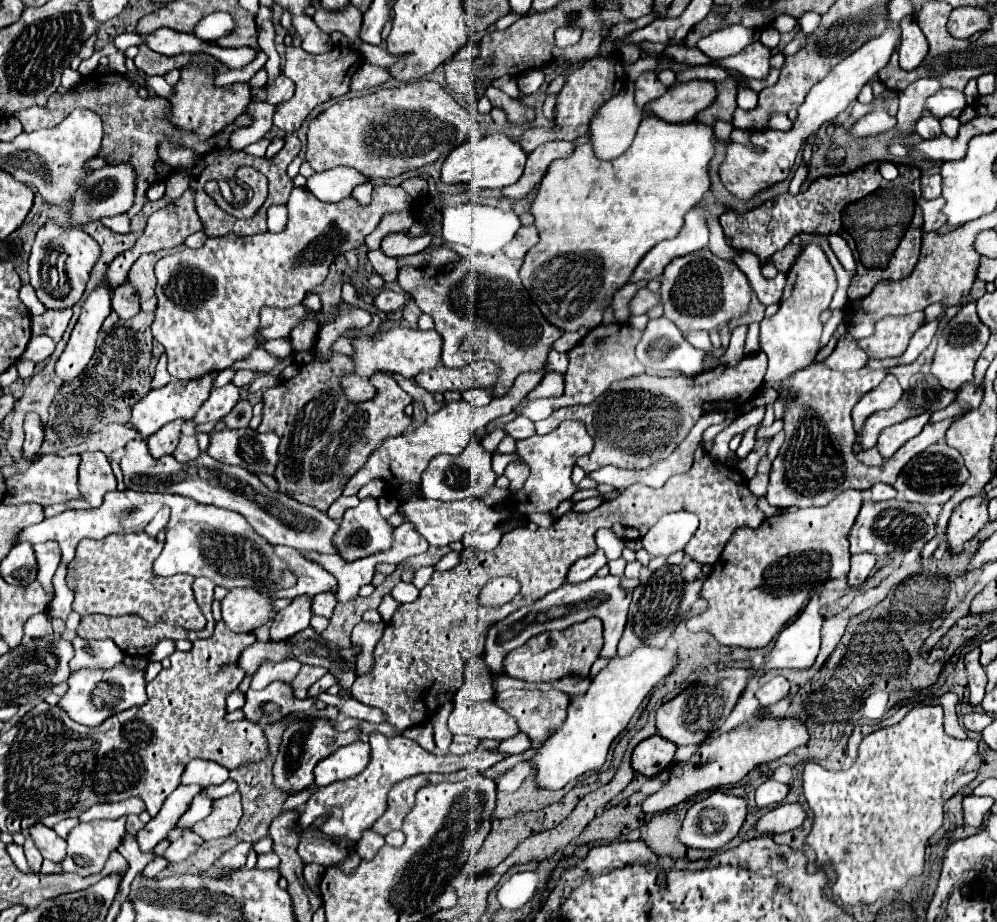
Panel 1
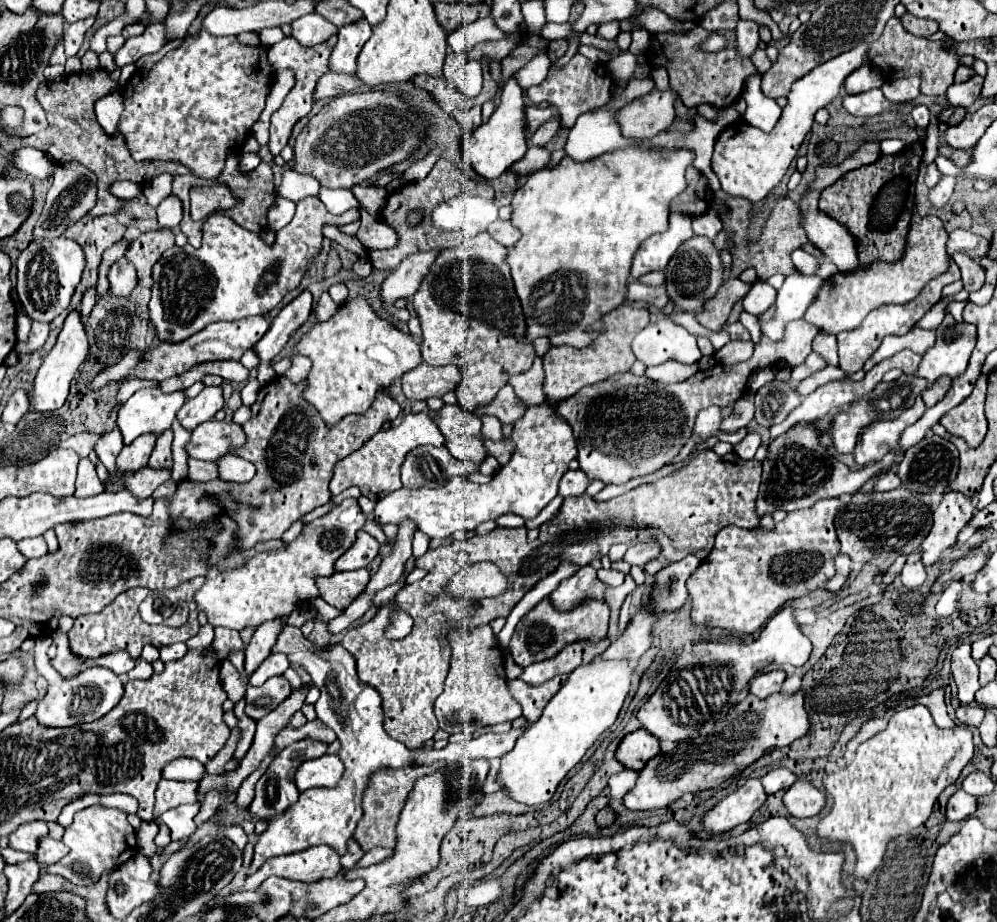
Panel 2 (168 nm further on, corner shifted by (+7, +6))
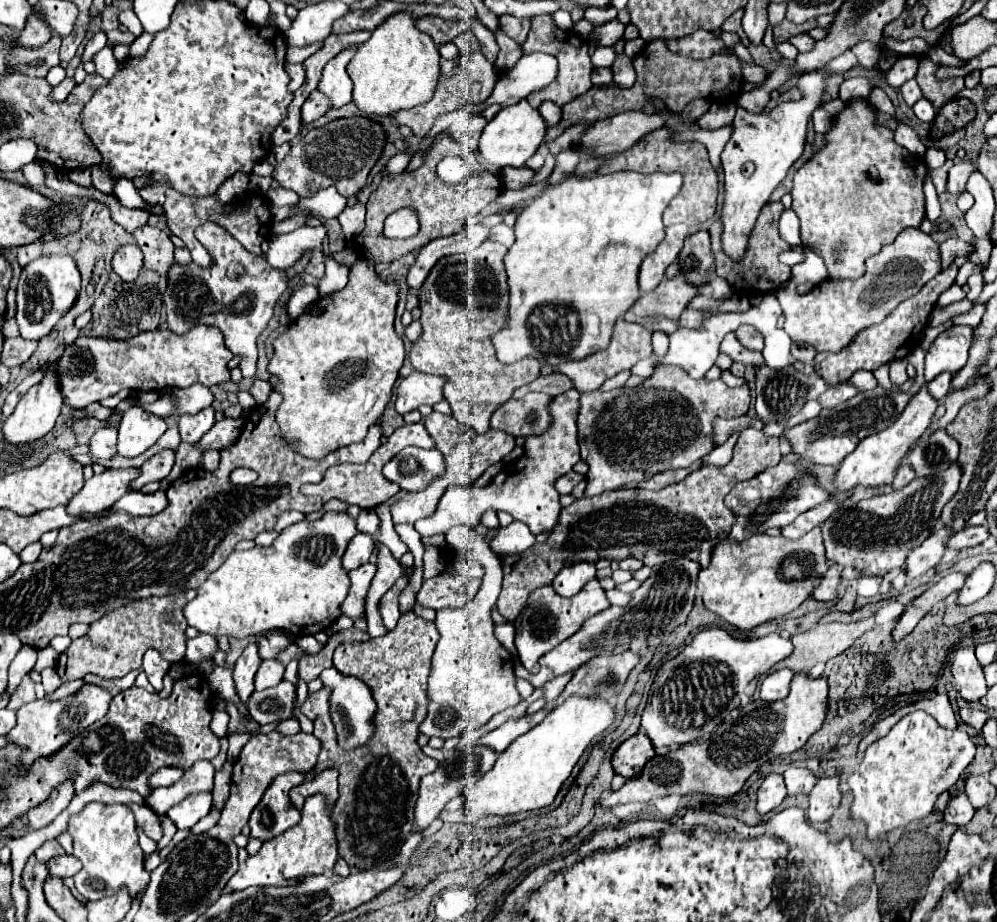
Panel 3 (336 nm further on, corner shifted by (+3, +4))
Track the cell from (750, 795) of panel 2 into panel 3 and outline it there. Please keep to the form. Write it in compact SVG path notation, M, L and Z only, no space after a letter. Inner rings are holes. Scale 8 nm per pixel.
M768 774L758 790L758 812L764 816L772 810L776 810L786 798L786 786L784 786L784 778L780 774Z

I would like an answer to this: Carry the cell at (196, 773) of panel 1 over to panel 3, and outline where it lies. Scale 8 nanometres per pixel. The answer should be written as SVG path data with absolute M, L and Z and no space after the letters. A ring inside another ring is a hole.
M160 768L158 772L154 772L154 776L150 776L150 790L176 784L182 778L182 774L184 772L180 768Z

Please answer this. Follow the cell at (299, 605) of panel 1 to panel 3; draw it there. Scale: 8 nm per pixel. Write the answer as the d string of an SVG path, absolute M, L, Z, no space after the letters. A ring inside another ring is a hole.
M250 644L250 646L242 652L242 656L238 658L238 662L234 664L234 674L232 674L232 678L234 678L236 694L238 694L238 698L240 698L242 704L246 704L248 698L250 698L250 694L254 692L254 674L256 674L256 670L258 670L260 662L262 662L262 660L260 660L260 656L258 656L256 644Z

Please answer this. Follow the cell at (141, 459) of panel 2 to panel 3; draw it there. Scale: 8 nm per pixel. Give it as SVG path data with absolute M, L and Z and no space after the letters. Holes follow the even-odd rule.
M136 468L104 470L84 482L84 488L66 504L70 516L98 514L112 508L126 492L130 492L130 480L138 476Z

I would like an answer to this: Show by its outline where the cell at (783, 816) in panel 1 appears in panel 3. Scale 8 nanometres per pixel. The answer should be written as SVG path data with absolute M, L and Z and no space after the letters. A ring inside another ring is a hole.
M840 776L820 778L810 792L810 806L808 806L808 820L810 822L826 822L832 812L838 808L842 800L840 792Z

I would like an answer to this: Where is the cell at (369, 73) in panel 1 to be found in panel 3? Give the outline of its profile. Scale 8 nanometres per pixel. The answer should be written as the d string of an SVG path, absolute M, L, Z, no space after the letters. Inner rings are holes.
M318 90L310 92L310 96L302 104L302 124L310 124L310 122L318 120L320 116L326 114L326 110L328 110L326 96L322 96Z

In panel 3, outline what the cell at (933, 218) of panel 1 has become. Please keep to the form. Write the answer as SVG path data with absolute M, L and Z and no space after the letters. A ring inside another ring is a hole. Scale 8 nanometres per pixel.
M962 160L962 162L954 164L954 166L950 168L950 172L948 172L948 192L950 192L950 194L960 194L960 192L964 192L966 180L968 180L970 174L976 172L976 170L978 170L978 168L976 168L976 162L966 162L966 160ZM964 172L968 172L968 178L966 178Z

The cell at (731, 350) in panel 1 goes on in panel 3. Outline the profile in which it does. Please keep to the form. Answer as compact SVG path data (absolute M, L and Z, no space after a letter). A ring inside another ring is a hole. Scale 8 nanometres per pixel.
M740 326L738 330L736 330L736 338L738 338L738 342L742 344L742 346L746 346L746 348L750 348L750 350L762 350L764 348L764 338L762 338L762 334L756 330L756 328L752 328L752 326Z

